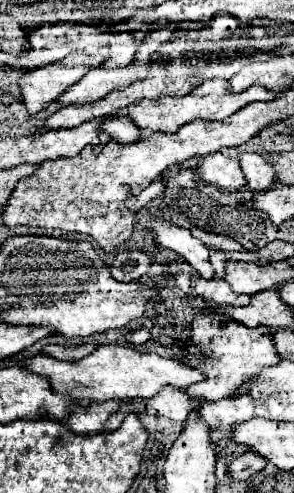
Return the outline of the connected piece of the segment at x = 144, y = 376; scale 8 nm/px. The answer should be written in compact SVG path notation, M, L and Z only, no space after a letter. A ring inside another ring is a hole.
M111 344L111 346L99 346L93 354L85 356L77 362L61 362L51 356L39 354L27 358L21 366L25 370L43 376L49 380L53 392L67 394L73 400L87 400L87 402L105 402L111 398L153 398L161 392L163 386L173 386L179 390L187 390L191 384L205 380L205 374L199 370L193 370L187 364L181 364L173 358L161 358L153 352L139 352L131 346Z

